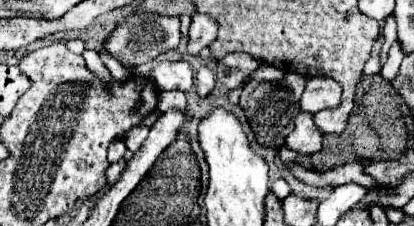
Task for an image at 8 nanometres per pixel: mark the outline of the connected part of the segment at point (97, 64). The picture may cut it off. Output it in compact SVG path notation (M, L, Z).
M85 50L85 52L83 52L83 58L85 58L89 70L97 72L99 78L101 78L103 82L107 82L107 86L109 86L109 70L107 70L107 66L101 62L99 54L97 54L95 50Z

